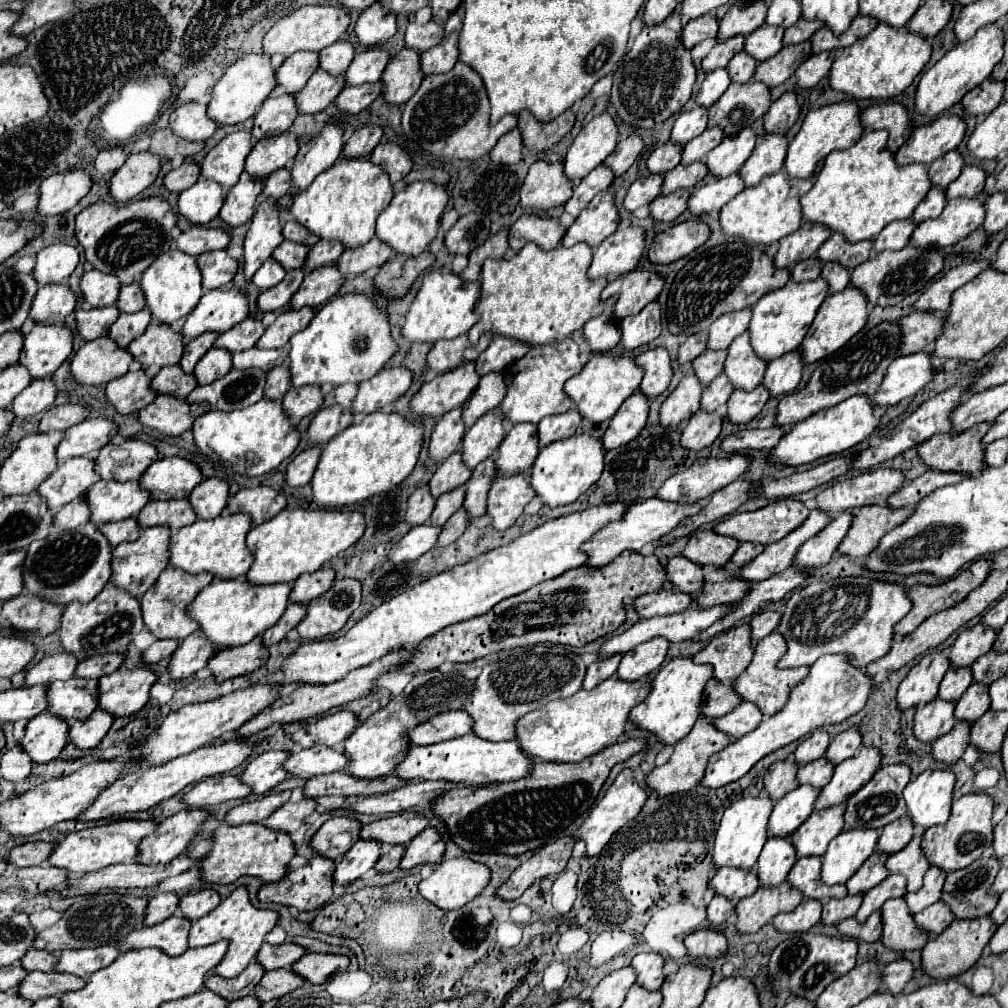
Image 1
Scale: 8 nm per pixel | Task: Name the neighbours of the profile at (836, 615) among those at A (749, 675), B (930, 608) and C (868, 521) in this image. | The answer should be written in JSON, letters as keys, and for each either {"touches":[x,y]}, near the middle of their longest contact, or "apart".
{"A":{"touches":[783,655]},"B":{"touches":[906,614]},"C":"apart"}

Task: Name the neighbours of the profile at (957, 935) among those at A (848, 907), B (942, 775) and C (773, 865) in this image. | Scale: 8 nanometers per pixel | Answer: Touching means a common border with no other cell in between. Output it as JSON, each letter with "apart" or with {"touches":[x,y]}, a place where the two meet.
{"A":"apart","B":"apart","C":"apart"}

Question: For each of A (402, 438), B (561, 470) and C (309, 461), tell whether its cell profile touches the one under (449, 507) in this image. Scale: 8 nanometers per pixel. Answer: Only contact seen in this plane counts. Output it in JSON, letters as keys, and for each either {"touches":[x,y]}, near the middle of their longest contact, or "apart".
{"A":"apart","B":"apart","C":"apart"}

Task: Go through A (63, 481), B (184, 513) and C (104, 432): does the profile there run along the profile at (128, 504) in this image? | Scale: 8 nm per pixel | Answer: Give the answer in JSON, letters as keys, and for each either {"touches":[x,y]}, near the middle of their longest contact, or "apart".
{"A":{"touches":[89,487]},"B":{"touches":[142,508]},"C":"apart"}

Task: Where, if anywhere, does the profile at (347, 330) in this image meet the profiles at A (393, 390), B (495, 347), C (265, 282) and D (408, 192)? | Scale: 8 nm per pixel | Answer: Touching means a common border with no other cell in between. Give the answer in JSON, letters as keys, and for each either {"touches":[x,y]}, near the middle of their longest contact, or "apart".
{"A":{"touches":[373,375]},"B":"apart","C":"apart","D":"apart"}

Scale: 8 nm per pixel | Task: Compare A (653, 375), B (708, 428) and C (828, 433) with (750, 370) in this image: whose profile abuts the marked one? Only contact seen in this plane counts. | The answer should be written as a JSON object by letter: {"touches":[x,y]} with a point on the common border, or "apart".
{"A":"apart","B":"apart","C":"apart"}

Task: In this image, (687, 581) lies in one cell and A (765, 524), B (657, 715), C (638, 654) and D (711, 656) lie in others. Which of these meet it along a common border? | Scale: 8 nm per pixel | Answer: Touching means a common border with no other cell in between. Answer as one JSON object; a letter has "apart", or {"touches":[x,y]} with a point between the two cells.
{"A":"apart","B":"apart","C":"apart","D":"apart"}

